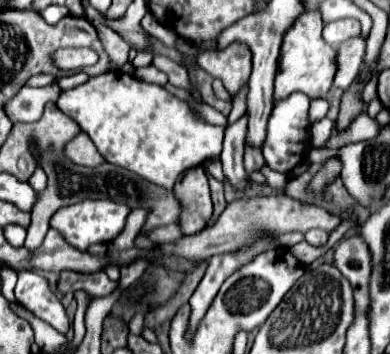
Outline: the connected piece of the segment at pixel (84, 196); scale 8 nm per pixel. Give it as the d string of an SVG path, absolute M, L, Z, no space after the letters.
M48 102L42 118L34 124L24 124L24 130L20 130L16 134L16 148L24 148L24 160L28 160L28 164L32 164L34 168L40 164L48 176L48 188L44 192L40 192L40 200L36 202L36 206L32 210L32 222L28 226L28 236L26 236L26 244L24 244L24 246L28 246L28 250L36 250L42 246L44 236L48 232L48 220L58 208L70 206L70 204L76 204L82 200L102 198L102 200L122 202L130 208L150 208L152 206L152 222L154 222L152 228L178 222L180 208L176 204L172 190L164 190L164 188L140 178L138 174L128 172L126 168L118 168L114 164L110 164L110 166L106 164L106 168L84 168L84 166L76 166L72 160L68 160L64 154L64 146L78 132L80 132L80 128L76 126L76 122L72 122L66 114L62 114L54 102Z

